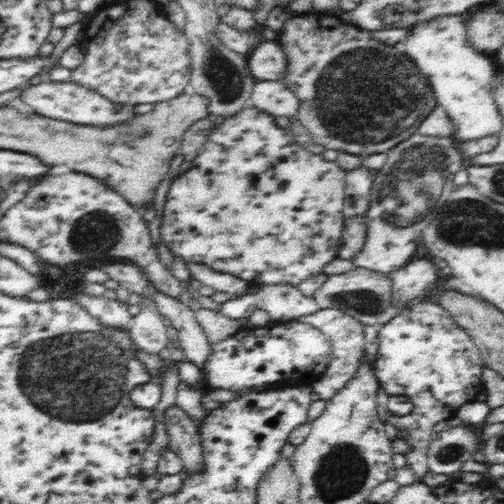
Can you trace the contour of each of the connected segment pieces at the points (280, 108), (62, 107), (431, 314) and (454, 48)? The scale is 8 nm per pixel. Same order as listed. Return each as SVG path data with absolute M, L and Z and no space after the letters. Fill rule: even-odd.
M256 81L250 105L272 116L297 116L300 100L282 81Z
M42 82L42 84L34 84L34 86L28 86L26 90L22 90L20 98L22 98L22 102L26 102L32 108L32 112L36 112L40 116L48 116L48 118L56 118L56 120L64 120L64 122L74 122L74 124L110 126L110 124L132 120L136 116L126 106L118 112L116 104L108 102L104 96L100 96L100 94L96 94L92 90L84 90L84 86L76 86L72 82Z
M437 301L414 302L408 308L397 314L390 322L386 322L379 331L376 342L379 343L375 360L375 373L383 391L389 396L406 396L414 404L408 416L392 416L390 422L394 430L406 432L406 442L412 447L412 452L405 454L408 467L414 471L416 481L423 482L429 472L428 452L430 442L434 438L434 426L438 422L454 422L455 414L464 404L474 401L483 392L482 370L485 369L484 359L473 338L460 328L452 315Z
M470 14L456 16L436 16L428 22L418 22L410 33L402 39L404 54L418 64L422 74L434 84L436 102L442 104L454 122L454 139L476 140L488 135L498 135L502 130L502 117L491 82L496 75L494 62L469 44L466 33Z

